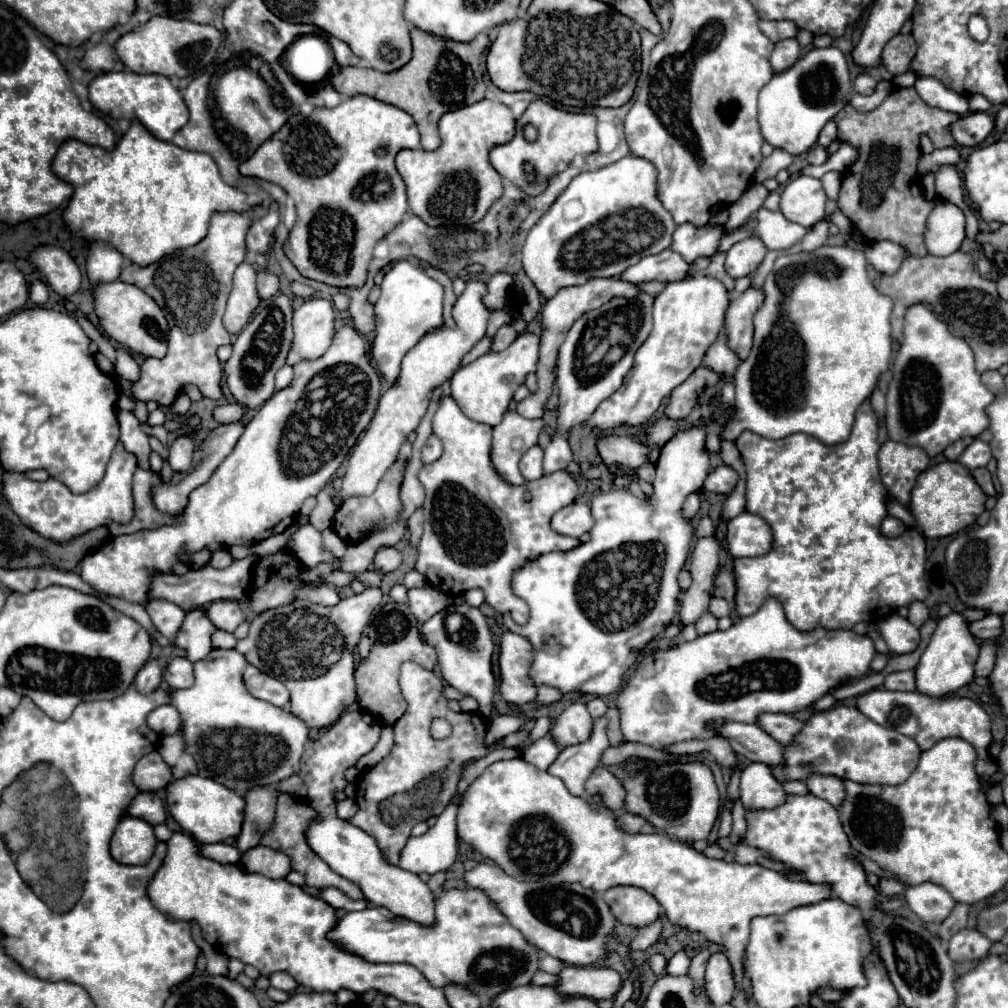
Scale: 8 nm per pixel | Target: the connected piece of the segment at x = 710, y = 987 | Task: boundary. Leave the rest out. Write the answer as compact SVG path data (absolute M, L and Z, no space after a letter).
M714 953L710 957L708 967L706 967L704 989L714 1005L724 1005L732 1001L736 983L732 979L732 965L728 963L728 957L724 953Z

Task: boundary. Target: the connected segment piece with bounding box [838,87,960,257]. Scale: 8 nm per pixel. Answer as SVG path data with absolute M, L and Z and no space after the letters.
M908 87L894 89L880 107L862 113L862 123L856 121L856 125L850 125L850 129L856 131L846 131L846 137L854 137L854 147L860 155L842 177L838 207L854 223L854 227L858 227L866 241L874 243L888 239L906 247L914 257L924 257L928 253L924 247L926 219L938 199L926 201L918 183L916 163L922 155L920 135L926 133L936 149L952 147L956 141L952 139L948 125L958 117L960 115L956 113L928 107L916 89Z

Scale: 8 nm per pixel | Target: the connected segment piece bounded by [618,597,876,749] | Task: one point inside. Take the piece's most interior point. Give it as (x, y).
(761, 664)

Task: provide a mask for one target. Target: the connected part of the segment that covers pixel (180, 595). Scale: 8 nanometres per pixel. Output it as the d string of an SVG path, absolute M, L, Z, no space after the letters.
M246 557L246 559L234 561L230 567L224 567L224 569L214 569L214 567L206 565L196 571L192 569L184 575L176 575L176 573L154 575L150 589L148 589L148 597L150 599L174 599L174 603L184 611L200 609L206 603L212 603L218 599L242 599L250 587L254 563L256 563L256 557Z

